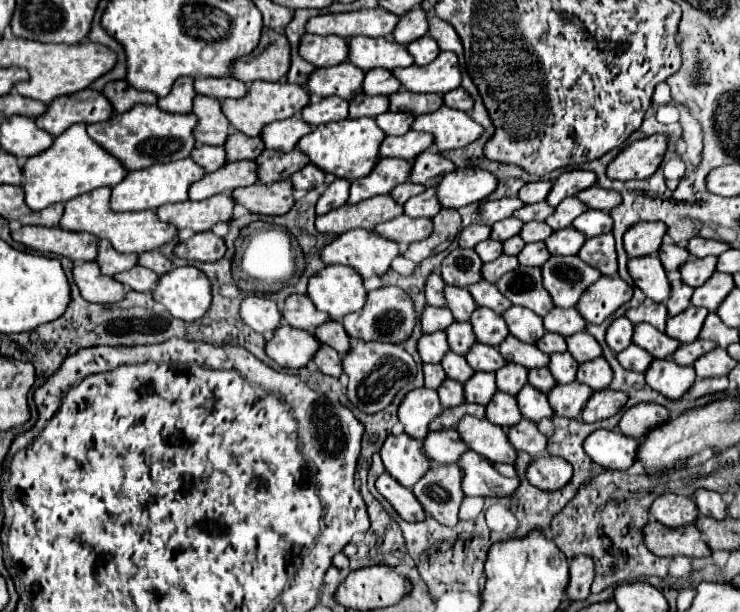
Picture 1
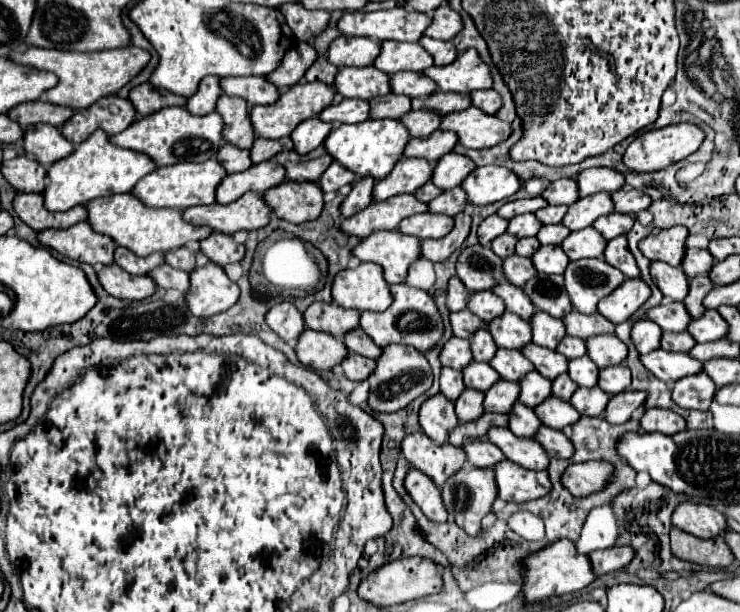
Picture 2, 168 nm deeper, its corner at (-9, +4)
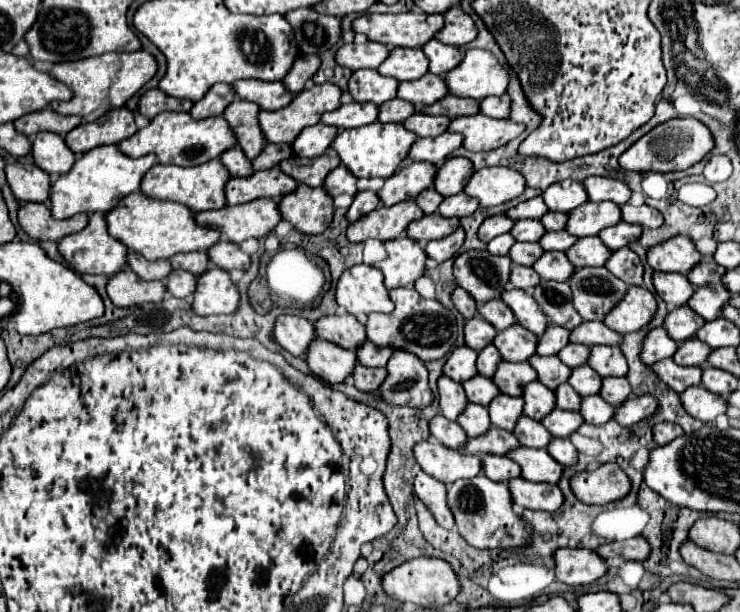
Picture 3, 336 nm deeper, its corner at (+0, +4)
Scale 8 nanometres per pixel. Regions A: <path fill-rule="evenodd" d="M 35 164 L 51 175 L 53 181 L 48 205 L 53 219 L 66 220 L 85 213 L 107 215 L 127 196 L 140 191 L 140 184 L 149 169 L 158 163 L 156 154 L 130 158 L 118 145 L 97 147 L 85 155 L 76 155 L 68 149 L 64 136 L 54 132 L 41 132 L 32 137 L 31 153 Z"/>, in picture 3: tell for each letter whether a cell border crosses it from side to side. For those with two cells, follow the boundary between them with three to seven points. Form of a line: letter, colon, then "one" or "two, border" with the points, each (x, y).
A: two, border (76, 157), (70, 168), (53, 180)

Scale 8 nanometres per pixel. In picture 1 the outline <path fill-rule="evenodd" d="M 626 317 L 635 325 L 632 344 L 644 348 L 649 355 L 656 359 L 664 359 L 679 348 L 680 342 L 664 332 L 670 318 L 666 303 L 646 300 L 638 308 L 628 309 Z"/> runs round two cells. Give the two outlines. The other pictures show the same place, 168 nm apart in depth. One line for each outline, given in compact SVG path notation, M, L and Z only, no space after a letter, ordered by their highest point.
M650 300L639 305L639 307L630 308L626 311L626 317L633 325L646 323L651 324L657 330L664 332L669 317L666 303L658 303Z
M646 323L635 325L632 340L632 344L644 348L656 359L664 359L668 354L672 355L680 345L679 341Z

